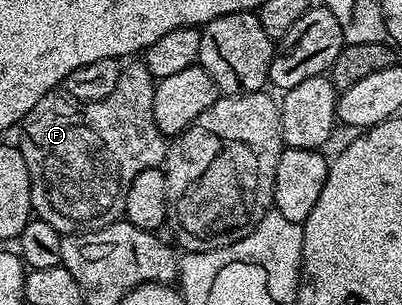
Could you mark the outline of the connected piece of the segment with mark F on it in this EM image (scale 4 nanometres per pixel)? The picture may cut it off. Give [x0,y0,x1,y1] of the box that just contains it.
[18,60,166,236]

